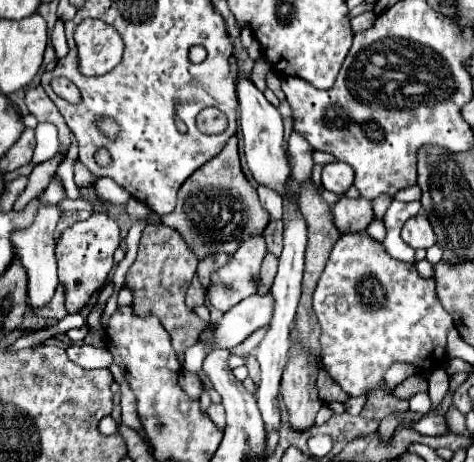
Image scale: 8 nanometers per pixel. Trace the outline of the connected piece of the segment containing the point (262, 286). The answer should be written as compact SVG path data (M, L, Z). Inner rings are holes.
M265 255L263 265L261 265L261 283L257 287L259 295L265 295L271 291L271 285L273 285L275 273L277 273L277 263L279 263L279 259L275 255Z

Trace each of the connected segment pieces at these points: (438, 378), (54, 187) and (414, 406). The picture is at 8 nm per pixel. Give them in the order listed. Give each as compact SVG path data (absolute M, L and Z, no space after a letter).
M435 369L433 375L429 377L429 397L433 407L437 407L443 401L447 389L449 389L449 375L443 369Z
M53 177L44 191L43 201L46 204L57 204L61 200L65 199L65 191L63 191L63 186L57 177Z
M417 393L409 399L409 405L411 405L411 411L417 411L417 413L425 413L427 411L427 393Z

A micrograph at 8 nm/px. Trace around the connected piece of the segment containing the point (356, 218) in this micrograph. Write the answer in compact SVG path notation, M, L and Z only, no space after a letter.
M341 197L333 207L333 217L335 217L337 229L343 233L349 233L349 231L363 233L377 219L373 213L373 203L363 197L357 197L357 199Z

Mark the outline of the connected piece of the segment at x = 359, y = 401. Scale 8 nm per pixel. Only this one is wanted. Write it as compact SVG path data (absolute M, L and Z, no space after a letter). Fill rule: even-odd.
M369 389L369 391L365 391L365 393L361 393L359 397L351 397L351 399L345 403L345 411L347 411L349 415L359 415L359 413L361 413L361 409L365 407L365 403L367 403L369 393L371 393L371 389Z

